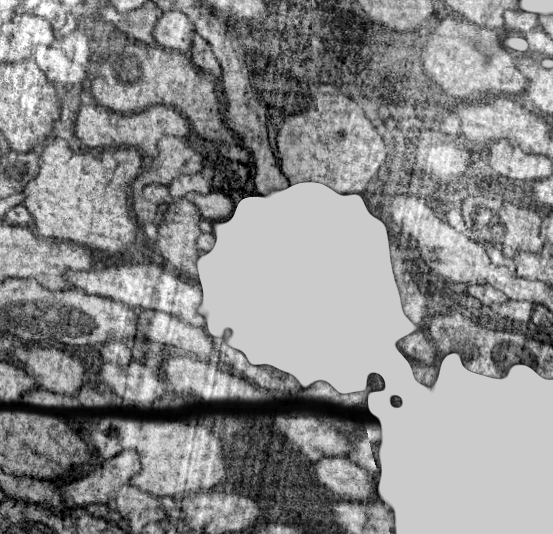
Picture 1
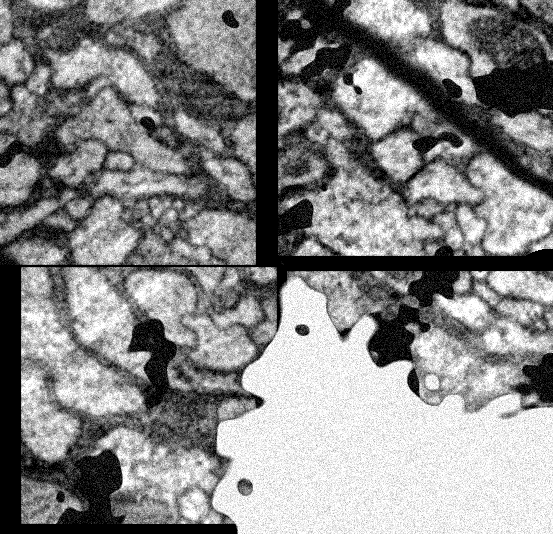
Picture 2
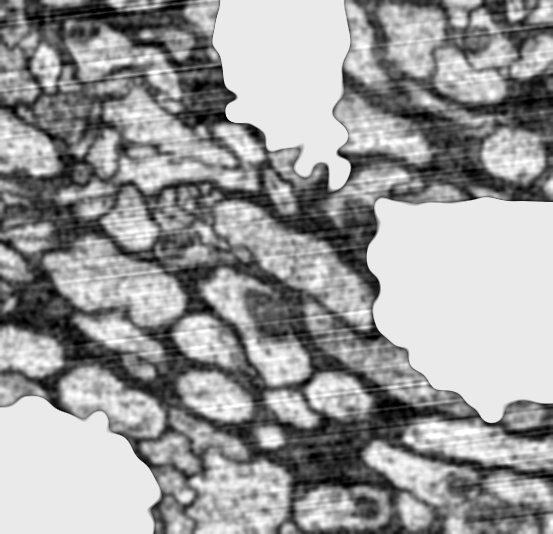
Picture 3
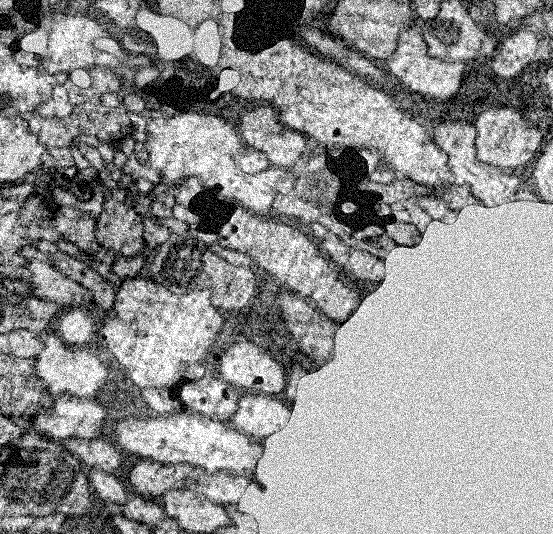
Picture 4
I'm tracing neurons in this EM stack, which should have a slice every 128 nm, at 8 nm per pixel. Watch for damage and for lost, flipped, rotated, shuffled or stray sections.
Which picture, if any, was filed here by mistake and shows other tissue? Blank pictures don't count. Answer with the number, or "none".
none

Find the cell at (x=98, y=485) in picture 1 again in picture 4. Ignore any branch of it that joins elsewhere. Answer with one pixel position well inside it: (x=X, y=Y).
(x=195, y=514)

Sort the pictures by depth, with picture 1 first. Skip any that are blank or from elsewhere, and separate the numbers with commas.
1, 2, 3, 4

